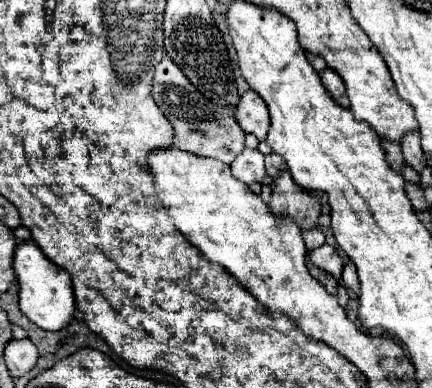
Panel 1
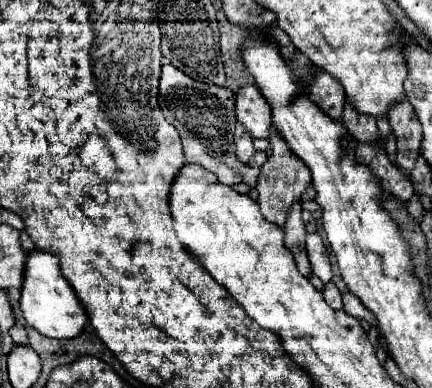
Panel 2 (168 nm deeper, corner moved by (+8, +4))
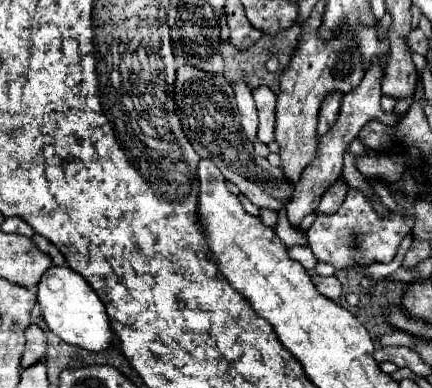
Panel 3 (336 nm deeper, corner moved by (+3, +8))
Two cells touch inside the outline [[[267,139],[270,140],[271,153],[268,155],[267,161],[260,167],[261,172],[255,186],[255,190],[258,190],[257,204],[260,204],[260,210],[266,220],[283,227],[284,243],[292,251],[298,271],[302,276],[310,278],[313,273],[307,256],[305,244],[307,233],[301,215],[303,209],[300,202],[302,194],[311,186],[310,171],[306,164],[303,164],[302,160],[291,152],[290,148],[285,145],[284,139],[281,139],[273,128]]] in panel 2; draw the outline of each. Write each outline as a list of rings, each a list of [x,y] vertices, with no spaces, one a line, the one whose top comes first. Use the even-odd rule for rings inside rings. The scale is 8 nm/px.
[[[273,128],[267,139],[270,140],[271,153],[260,167],[261,172],[255,186],[255,190],[258,190],[257,204],[260,204],[260,210],[266,220],[283,227],[292,206],[301,200],[302,194],[311,186],[311,175],[306,164],[291,152],[284,139],[281,139]]]
[[[296,202],[290,209],[286,224],[283,226],[285,233],[284,243],[287,248],[292,251],[294,255],[295,264],[302,276],[310,278],[312,276],[312,267],[309,262],[305,244],[306,230],[305,222],[302,219],[302,206],[301,202]]]

